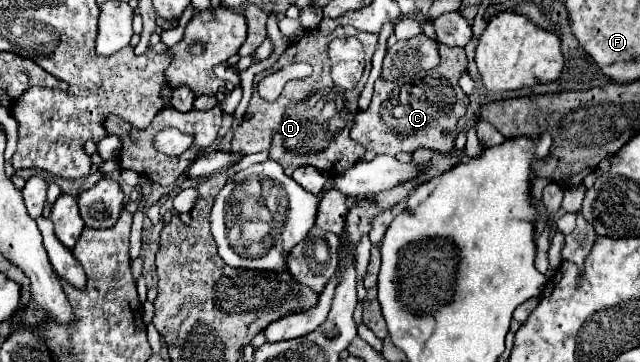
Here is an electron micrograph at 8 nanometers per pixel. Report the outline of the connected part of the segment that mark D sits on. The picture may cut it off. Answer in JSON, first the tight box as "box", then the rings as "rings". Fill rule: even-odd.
{"box":[232,26,378,176],"rings":[[[338,26],[328,36],[324,36],[318,30],[304,32],[304,36],[298,42],[290,44],[290,48],[282,54],[282,58],[272,68],[254,76],[254,94],[252,94],[252,100],[248,104],[242,124],[234,132],[232,152],[252,154],[252,152],[266,150],[272,160],[282,164],[282,168],[288,176],[292,176],[292,172],[300,166],[314,166],[328,174],[344,174],[350,166],[358,164],[364,158],[366,148],[362,148],[360,144],[350,140],[350,128],[354,122],[354,112],[358,112],[360,92],[370,75],[371,58],[374,55],[377,41],[378,34],[361,32],[352,26]],[[342,36],[358,38],[363,44],[365,55],[368,56],[362,78],[354,90],[334,88],[330,72],[326,72],[326,70],[330,70],[328,44],[334,38]],[[292,62],[308,62],[308,64],[312,64],[314,70],[308,78],[286,84],[286,88],[282,90],[278,100],[274,100],[274,102],[262,100],[256,92],[258,80],[262,76],[266,76],[268,72],[276,72],[278,68],[292,64]],[[320,68],[322,68],[322,72],[320,72]]]}

